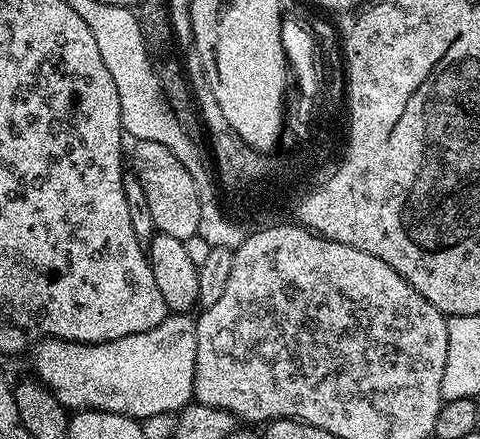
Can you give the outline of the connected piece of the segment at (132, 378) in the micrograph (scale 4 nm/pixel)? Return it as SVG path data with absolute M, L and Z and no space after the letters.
M171 313L156 328L148 332L136 332L136 336L122 336L120 340L111 342L97 342L96 344L84 344L83 342L65 342L59 338L43 338L33 347L34 370L39 382L54 394L56 400L66 407L67 411L77 412L80 410L103 410L113 414L123 414L129 418L143 419L157 414L174 414L181 412L191 405L194 397L194 377L196 376L196 321L189 313Z

